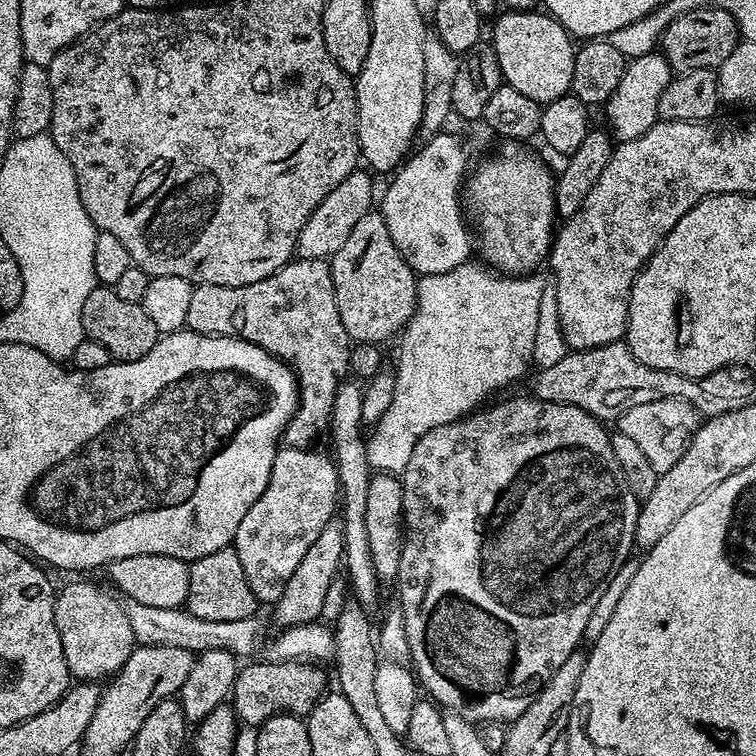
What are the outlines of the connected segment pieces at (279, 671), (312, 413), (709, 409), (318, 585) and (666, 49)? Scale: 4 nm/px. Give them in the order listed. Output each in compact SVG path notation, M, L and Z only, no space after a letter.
M277 660L275 662L267 662L268 664L252 664L256 662L248 662L248 664L239 669L236 674L236 681L232 687L232 695L230 697L230 707L236 712L236 719L241 725L252 724L251 726L259 726L268 721L272 716L298 716L307 717L308 713L314 710L314 706L326 694L324 688L324 672L319 663L305 662L302 660Z
M293 258L270 278L250 282L250 286L195 285L190 294L186 328L207 336L232 336L250 342L277 356L295 372L298 407L284 428L282 440L287 447L312 448L315 440L328 432L334 396L350 372L350 341L342 318L338 318L332 265L328 260Z
M617 342L597 348L569 350L562 362L541 368L535 373L536 381L531 391L538 400L578 406L601 422L615 421L634 406L646 406L646 402L658 402L662 398L690 402L690 406L694 406L701 417L707 418L721 416L750 403L747 382L730 373L728 368L723 368L701 380L695 380L670 370L658 370L654 366L646 366L646 362L638 362L627 343Z
M333 518L318 534L318 542L306 550L302 562L294 574L290 574L290 582L282 590L282 598L278 598L274 605L276 620L280 626L291 626L293 624L310 624L319 621L322 617L322 601L330 590L330 582L334 582L341 575L344 562L344 521Z
M700 8L674 18L662 33L658 48L668 59L673 73L693 72L703 68L719 70L722 62L730 58L734 46L739 44L741 39L740 27L729 12L721 8Z

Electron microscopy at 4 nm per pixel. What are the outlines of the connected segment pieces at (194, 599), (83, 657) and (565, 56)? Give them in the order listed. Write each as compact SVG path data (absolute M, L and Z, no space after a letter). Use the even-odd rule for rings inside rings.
M235 547L214 550L214 554L206 554L206 558L191 561L190 571L192 577L186 610L194 614L194 618L206 618L210 622L238 622L257 615L258 601L254 590L250 590L250 582L246 582L246 570L242 570L242 562L238 562Z
M76 578L73 584L68 584L63 589L62 587L57 591L56 594L56 605L54 606L54 622L58 626L58 638L62 638L62 654L66 654L66 666L68 667L69 673L77 681L80 682L96 682L103 678L111 677L121 666L126 662L126 658L132 653L133 648L137 647L136 639L134 638L134 630L130 630L130 618L126 618L123 607L119 603L115 604L102 589L96 584L91 584L88 578Z
M504 10L495 20L490 43L498 54L498 66L504 75L503 83L514 86L514 90L526 94L526 98L534 98L534 102L542 106L554 102L554 98L571 93L577 45L553 16L544 10Z

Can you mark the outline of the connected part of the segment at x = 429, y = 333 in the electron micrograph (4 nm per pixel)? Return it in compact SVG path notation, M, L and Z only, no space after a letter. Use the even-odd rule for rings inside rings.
M475 263L463 264L446 274L419 277L416 309L398 340L400 361L394 364L394 402L390 402L386 414L382 414L382 418L366 436L368 461L377 473L402 474L422 434L434 430L434 426L446 426L477 411L485 401L492 398L487 396L522 379L524 371L532 364L538 306L542 302L545 277L540 277L540 274L493 274L487 267Z

